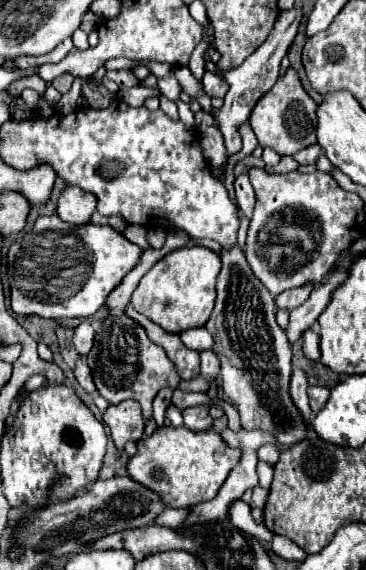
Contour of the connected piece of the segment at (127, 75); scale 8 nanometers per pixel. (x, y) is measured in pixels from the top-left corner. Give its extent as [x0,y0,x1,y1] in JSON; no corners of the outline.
[106,69,140,89]

